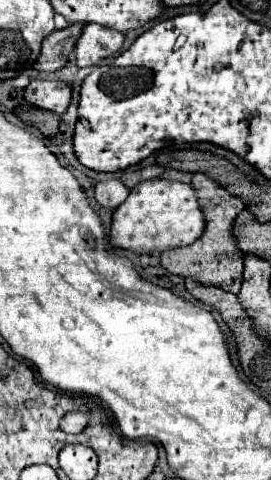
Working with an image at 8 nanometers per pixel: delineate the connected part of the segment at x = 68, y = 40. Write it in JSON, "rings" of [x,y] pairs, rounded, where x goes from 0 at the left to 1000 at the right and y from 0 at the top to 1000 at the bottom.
{"rings":[[[269,48],[247,60],[203,60],[181,77],[166,77],[151,110],[129,127],[129,144],[144,148],[203,148],[240,140],[255,110],[277,102],[277,90],[299,73],[306,48]]]}

